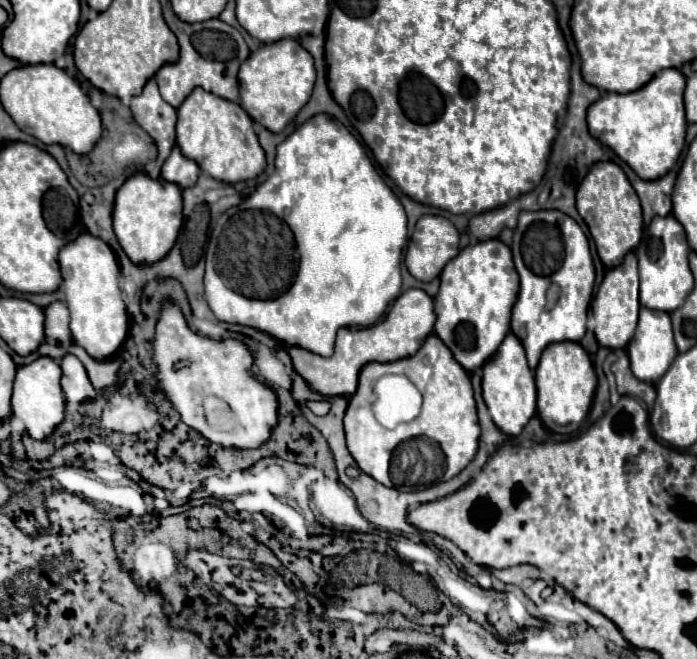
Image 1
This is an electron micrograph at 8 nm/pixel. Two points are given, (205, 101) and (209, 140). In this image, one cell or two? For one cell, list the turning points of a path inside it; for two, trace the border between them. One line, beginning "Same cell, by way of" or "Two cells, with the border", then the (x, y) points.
Same cell, by way of (212, 116)

